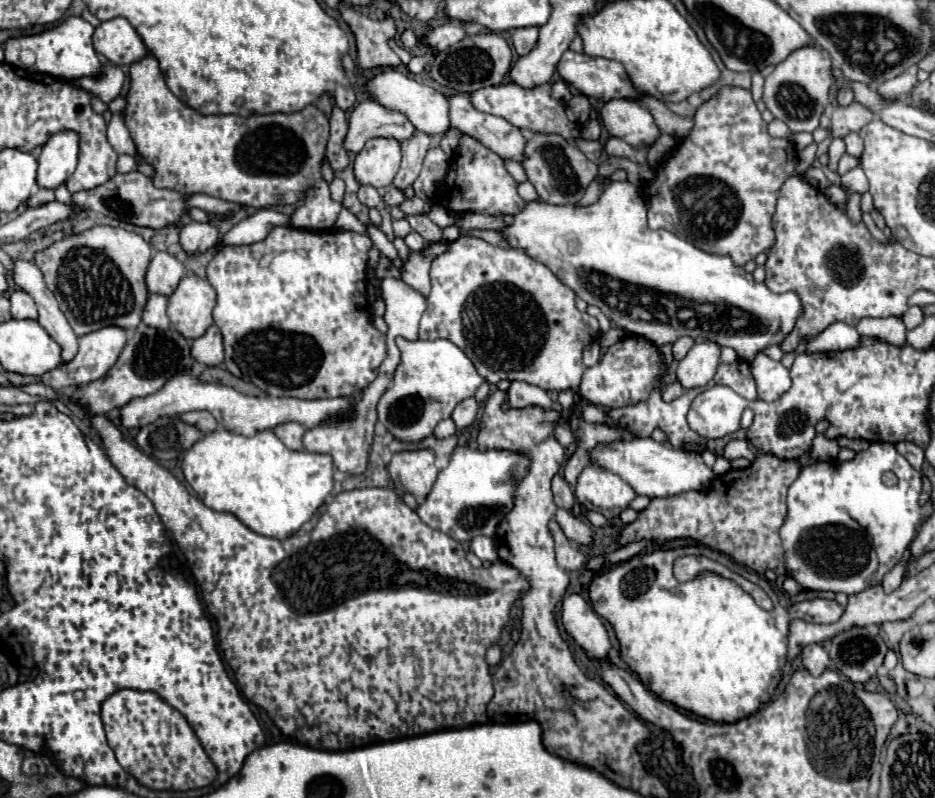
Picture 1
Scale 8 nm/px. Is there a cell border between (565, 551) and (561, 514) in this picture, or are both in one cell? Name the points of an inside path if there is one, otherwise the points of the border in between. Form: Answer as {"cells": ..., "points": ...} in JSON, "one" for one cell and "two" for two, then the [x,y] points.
{"cells":"two","points":[[554,518],[560,529],[564,532],[564,535],[573,544],[582,548]]}

